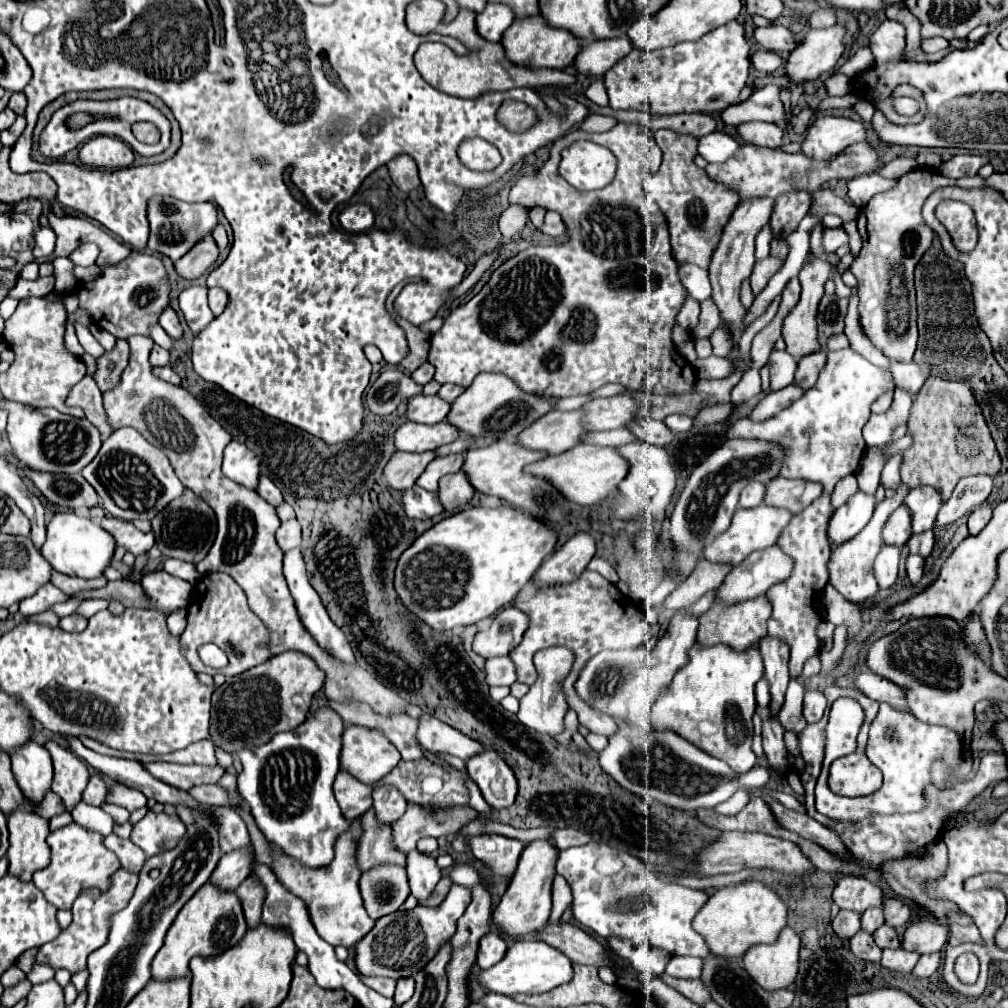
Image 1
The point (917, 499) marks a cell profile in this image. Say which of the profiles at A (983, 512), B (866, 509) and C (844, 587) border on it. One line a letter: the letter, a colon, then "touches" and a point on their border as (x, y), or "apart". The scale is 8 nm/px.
A: apart
B: apart
C: touches (906, 495)

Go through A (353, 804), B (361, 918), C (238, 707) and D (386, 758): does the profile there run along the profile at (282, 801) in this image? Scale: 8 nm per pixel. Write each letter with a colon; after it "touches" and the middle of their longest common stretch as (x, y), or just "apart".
A: touches (337, 800)
B: touches (310, 867)
C: touches (272, 737)
D: touches (341, 748)

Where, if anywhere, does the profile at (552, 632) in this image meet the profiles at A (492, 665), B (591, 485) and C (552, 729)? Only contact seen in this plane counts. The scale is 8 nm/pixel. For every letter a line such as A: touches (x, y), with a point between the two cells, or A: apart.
A: touches (515, 666)
B: apart
C: touches (565, 676)

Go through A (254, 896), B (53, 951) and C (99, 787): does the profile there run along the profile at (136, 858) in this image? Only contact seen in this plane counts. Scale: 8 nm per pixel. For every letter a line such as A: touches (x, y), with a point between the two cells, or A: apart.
A: apart
B: touches (129, 871)
C: apart

